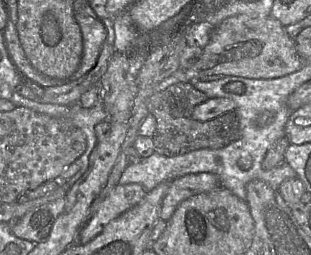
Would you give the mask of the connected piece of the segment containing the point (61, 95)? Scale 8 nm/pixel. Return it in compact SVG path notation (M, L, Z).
M111 24L106 26L107 35L98 56L96 65L77 80L67 82L60 86L43 87L22 75L22 82L36 95L37 101L57 105L73 105L79 103L81 96L92 86L99 84L107 70L108 63L116 52L114 49L114 33Z

